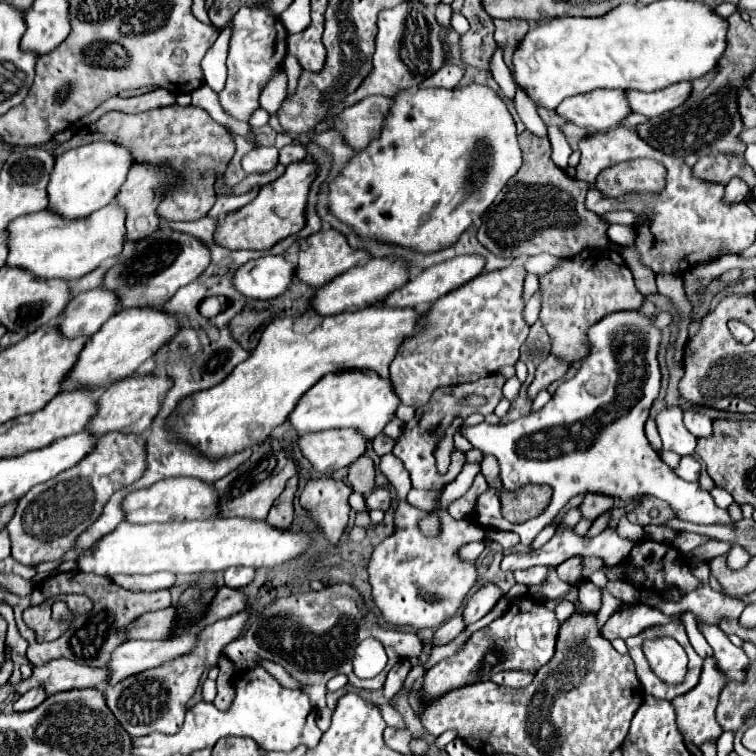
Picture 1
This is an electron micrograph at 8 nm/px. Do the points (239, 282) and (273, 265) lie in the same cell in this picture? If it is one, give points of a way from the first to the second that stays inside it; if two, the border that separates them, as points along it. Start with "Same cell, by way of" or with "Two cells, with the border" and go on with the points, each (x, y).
Same cell, by way of (257, 289), (262, 274)

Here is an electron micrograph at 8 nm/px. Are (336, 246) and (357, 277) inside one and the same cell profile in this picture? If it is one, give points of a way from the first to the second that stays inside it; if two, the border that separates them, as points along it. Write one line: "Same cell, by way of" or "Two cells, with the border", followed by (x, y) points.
Two cells, with the border (315, 289), (321, 288), (327, 282), (334, 280), (335, 276), (343, 274), (343, 272), (350, 270), (353, 266), (370, 259)

